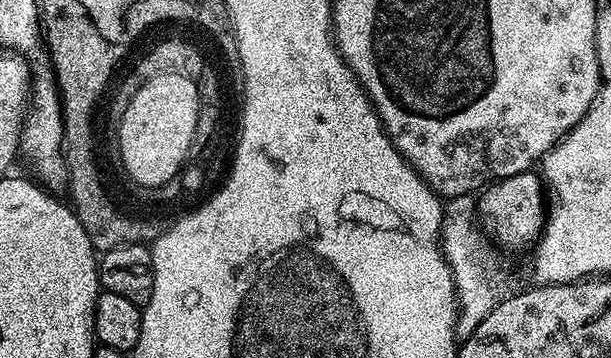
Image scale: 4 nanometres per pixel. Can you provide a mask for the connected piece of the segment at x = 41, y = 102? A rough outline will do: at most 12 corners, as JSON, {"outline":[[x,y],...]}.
{"outline":[[51,70],[30,83],[19,154],[49,192],[68,182]]}

